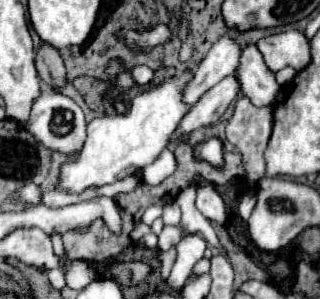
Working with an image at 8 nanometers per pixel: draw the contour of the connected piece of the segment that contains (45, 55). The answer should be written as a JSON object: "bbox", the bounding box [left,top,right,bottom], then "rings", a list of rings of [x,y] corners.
{"bbox":[35,44,67,90],"rings":[[[43,44],[43,46],[37,50],[35,64],[37,64],[37,70],[39,70],[41,80],[43,80],[49,88],[59,90],[59,88],[65,88],[65,86],[67,86],[67,76],[65,76],[63,58],[61,58],[61,54],[59,54],[53,46]]]}

